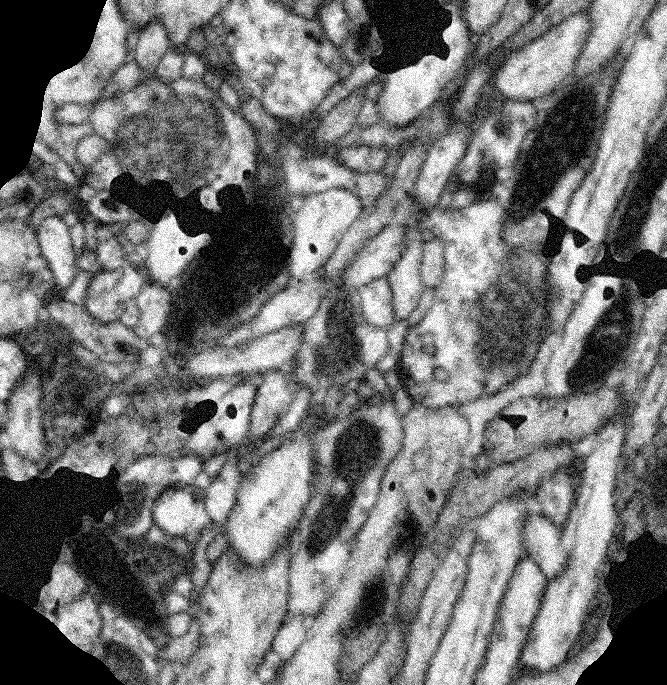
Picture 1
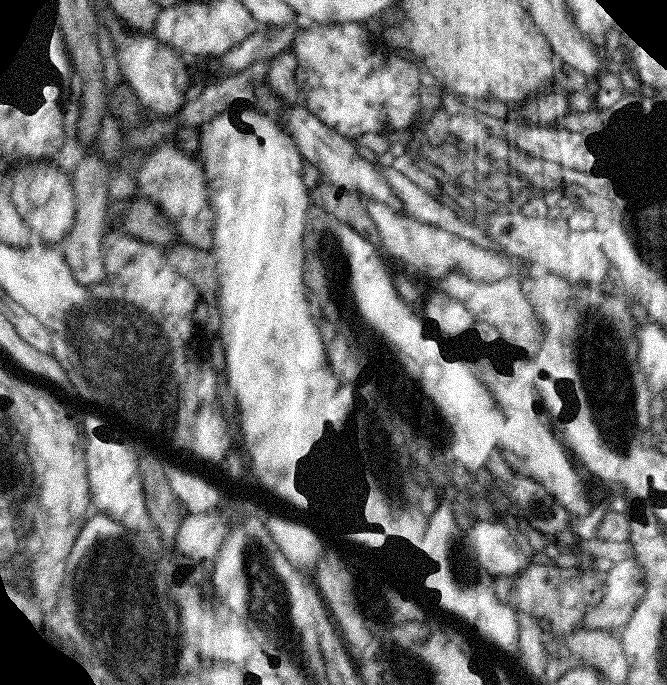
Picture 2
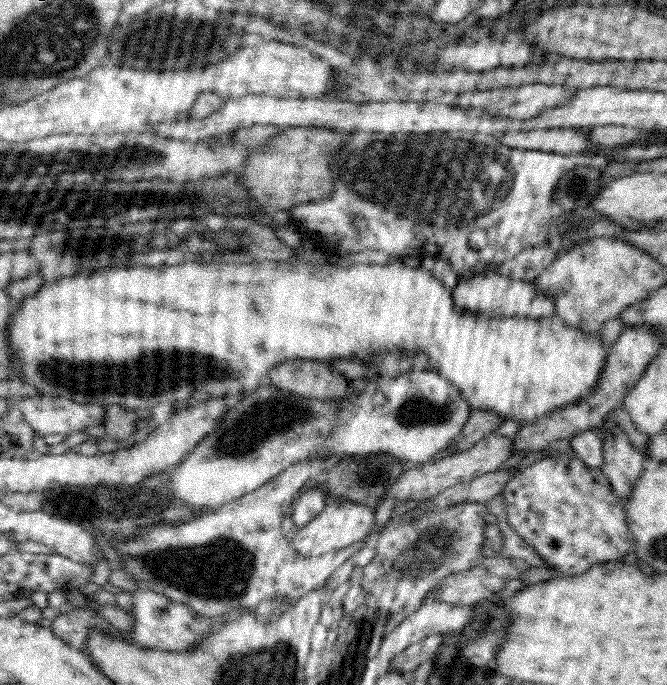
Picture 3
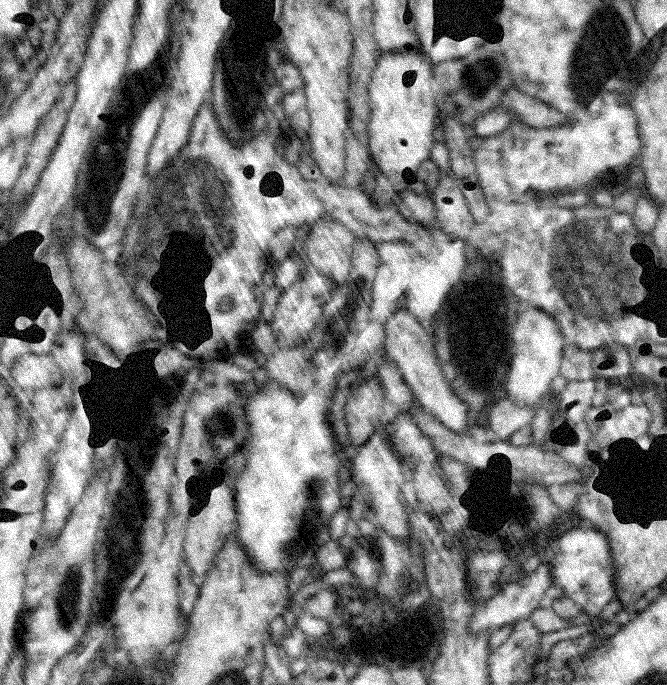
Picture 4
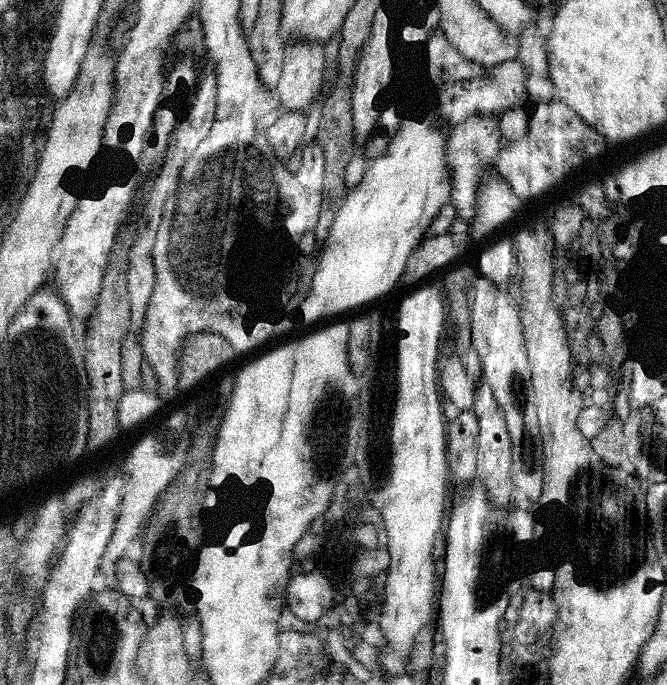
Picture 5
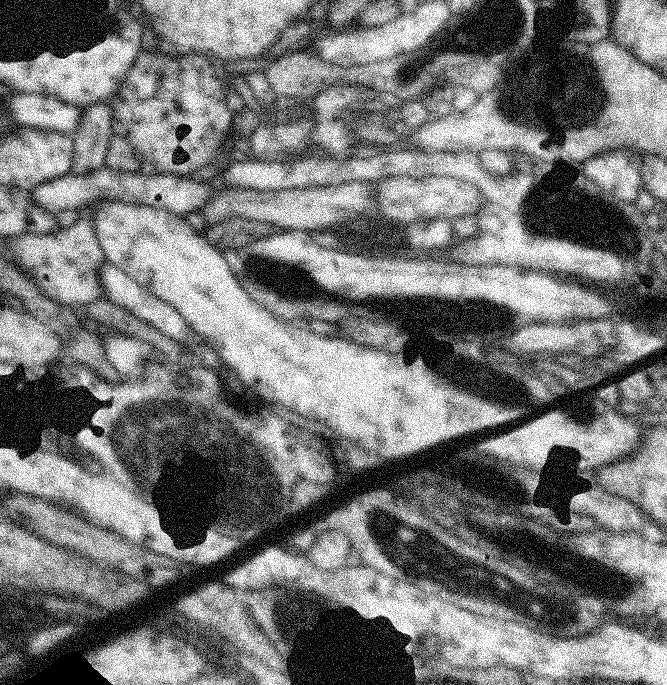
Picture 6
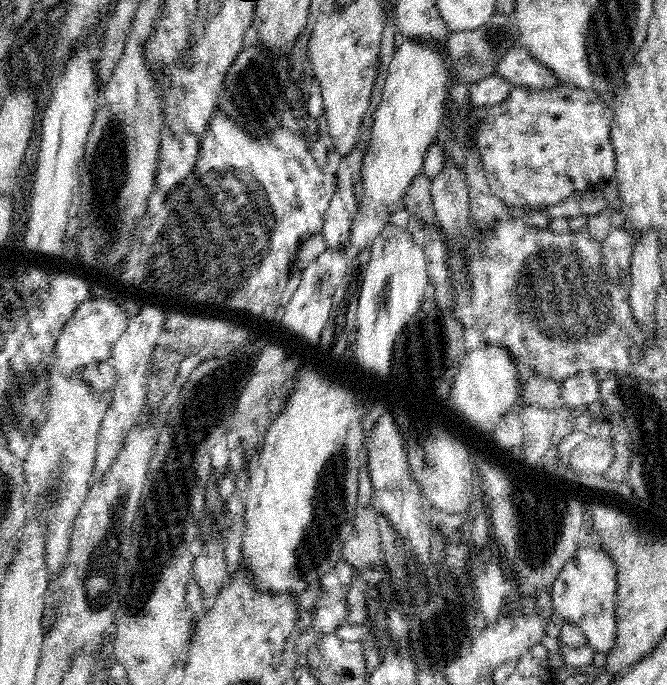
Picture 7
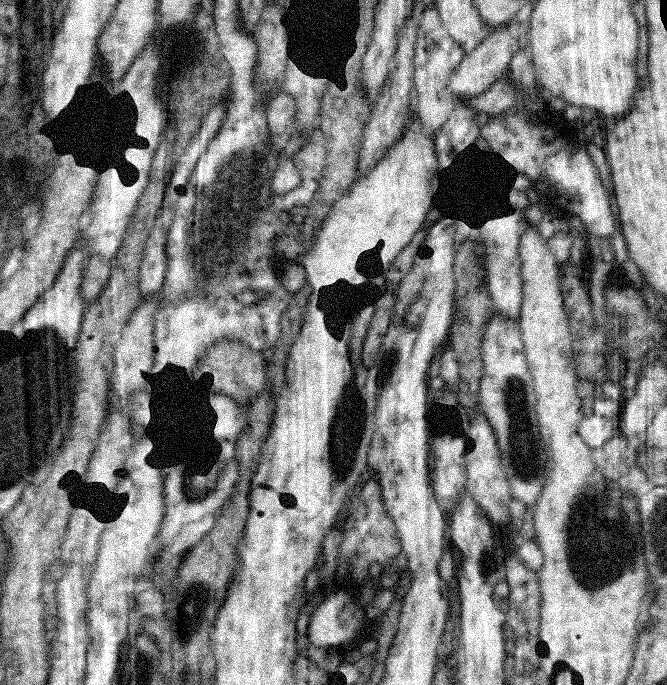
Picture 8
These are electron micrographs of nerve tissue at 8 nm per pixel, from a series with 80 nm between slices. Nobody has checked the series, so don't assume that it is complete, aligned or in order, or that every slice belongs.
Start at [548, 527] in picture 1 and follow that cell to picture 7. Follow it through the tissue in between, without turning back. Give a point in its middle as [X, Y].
[100, 373]

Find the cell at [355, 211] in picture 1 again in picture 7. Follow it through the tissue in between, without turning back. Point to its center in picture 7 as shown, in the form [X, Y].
[392, 289]

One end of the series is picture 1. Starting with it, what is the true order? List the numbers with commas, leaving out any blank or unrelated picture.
1, 4, 7, 3, 6, 2, 5, 8

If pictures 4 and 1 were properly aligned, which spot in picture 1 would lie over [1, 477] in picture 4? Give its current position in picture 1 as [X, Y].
[494, 647]

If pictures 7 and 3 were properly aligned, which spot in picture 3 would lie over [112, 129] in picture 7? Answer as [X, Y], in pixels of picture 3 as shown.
[528, 93]

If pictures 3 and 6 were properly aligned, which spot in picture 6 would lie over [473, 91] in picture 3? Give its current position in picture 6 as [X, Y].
[124, 545]

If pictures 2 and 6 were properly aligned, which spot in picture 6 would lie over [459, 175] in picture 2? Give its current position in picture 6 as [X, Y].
[321, 126]

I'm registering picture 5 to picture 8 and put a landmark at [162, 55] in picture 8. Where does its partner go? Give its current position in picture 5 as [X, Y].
[148, 55]

